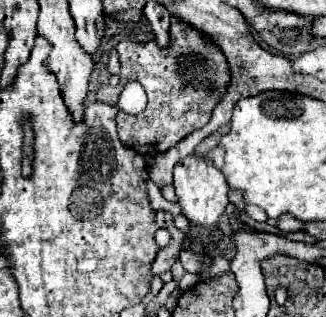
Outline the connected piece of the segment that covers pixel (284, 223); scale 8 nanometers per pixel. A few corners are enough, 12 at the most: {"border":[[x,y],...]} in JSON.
{"border":[[290,214],[278,218],[278,228],[284,232],[302,230],[304,222]]}

